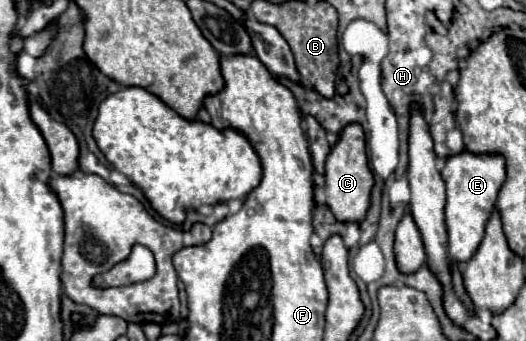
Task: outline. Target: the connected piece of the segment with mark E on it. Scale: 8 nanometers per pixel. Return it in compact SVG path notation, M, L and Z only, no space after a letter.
M468 150L454 154L446 160L442 170L442 180L446 184L446 226L448 226L448 254L454 264L468 262L478 250L484 228L492 210L496 206L498 192L506 180L506 168L502 156L496 154L470 154Z

